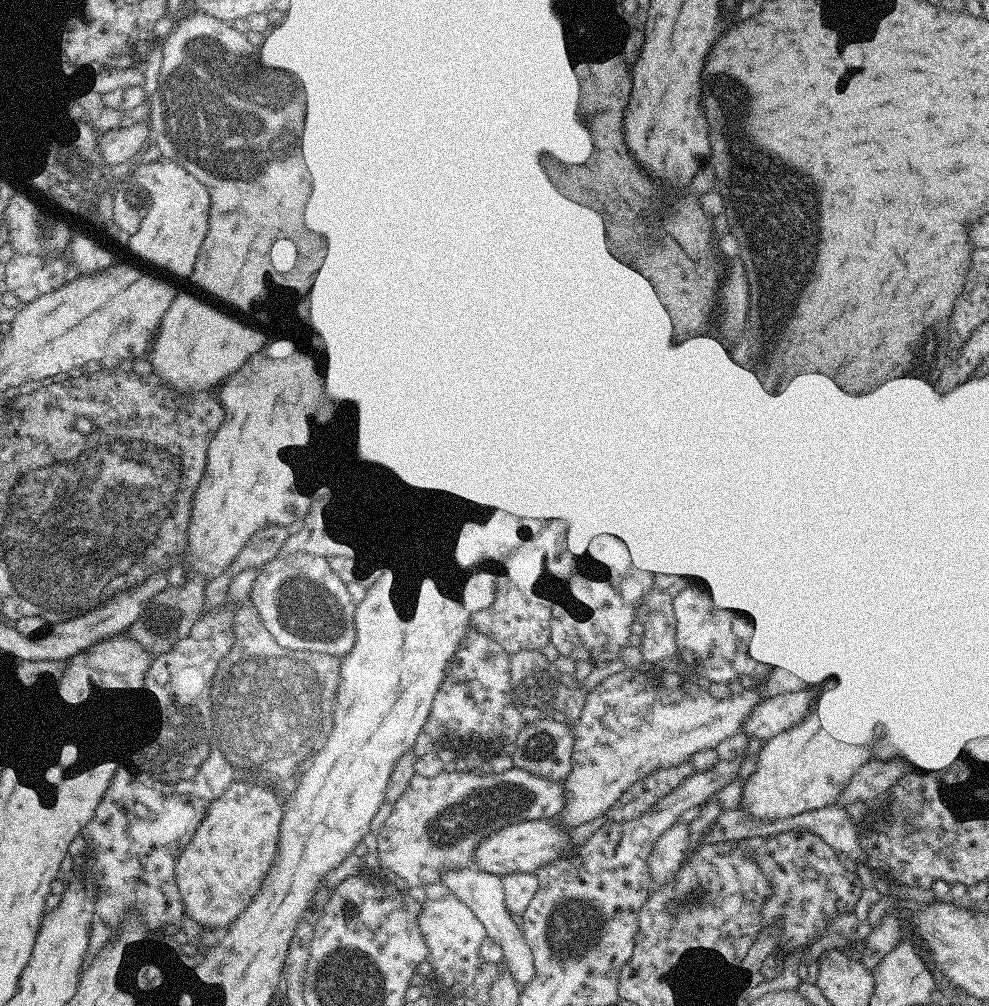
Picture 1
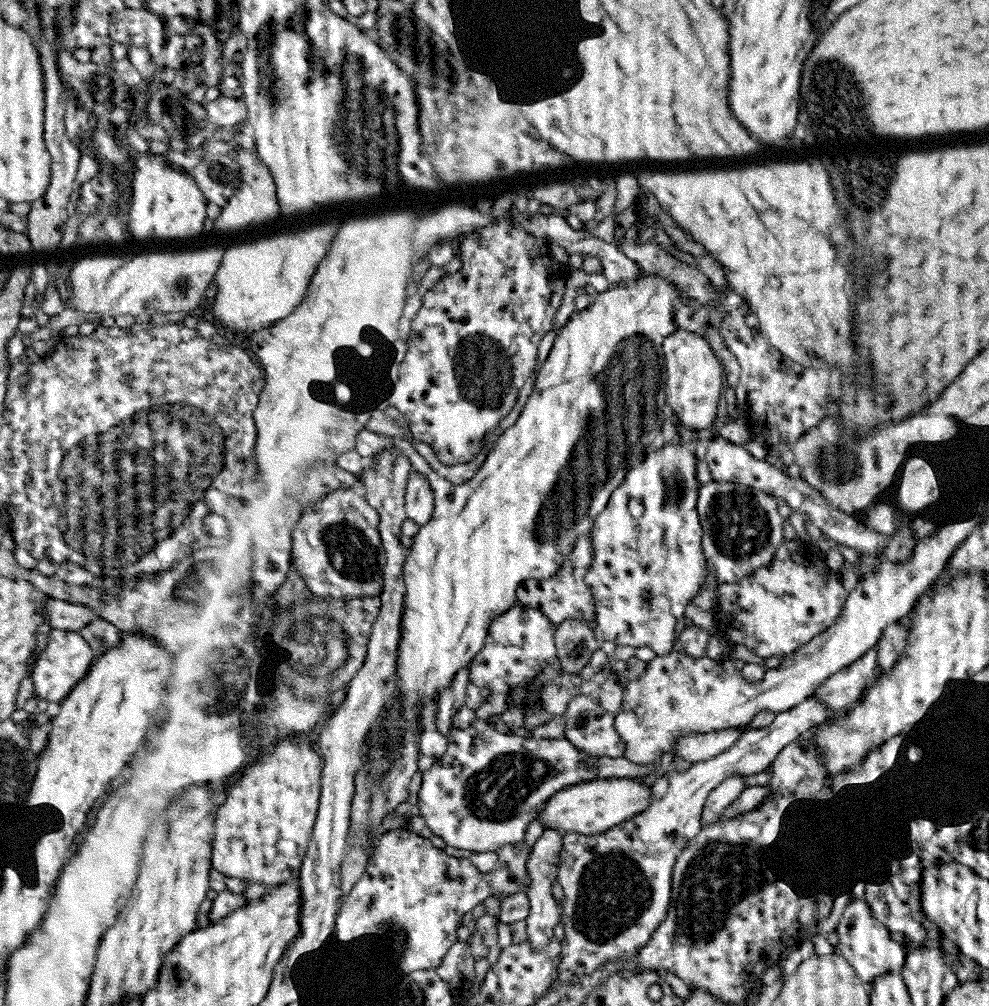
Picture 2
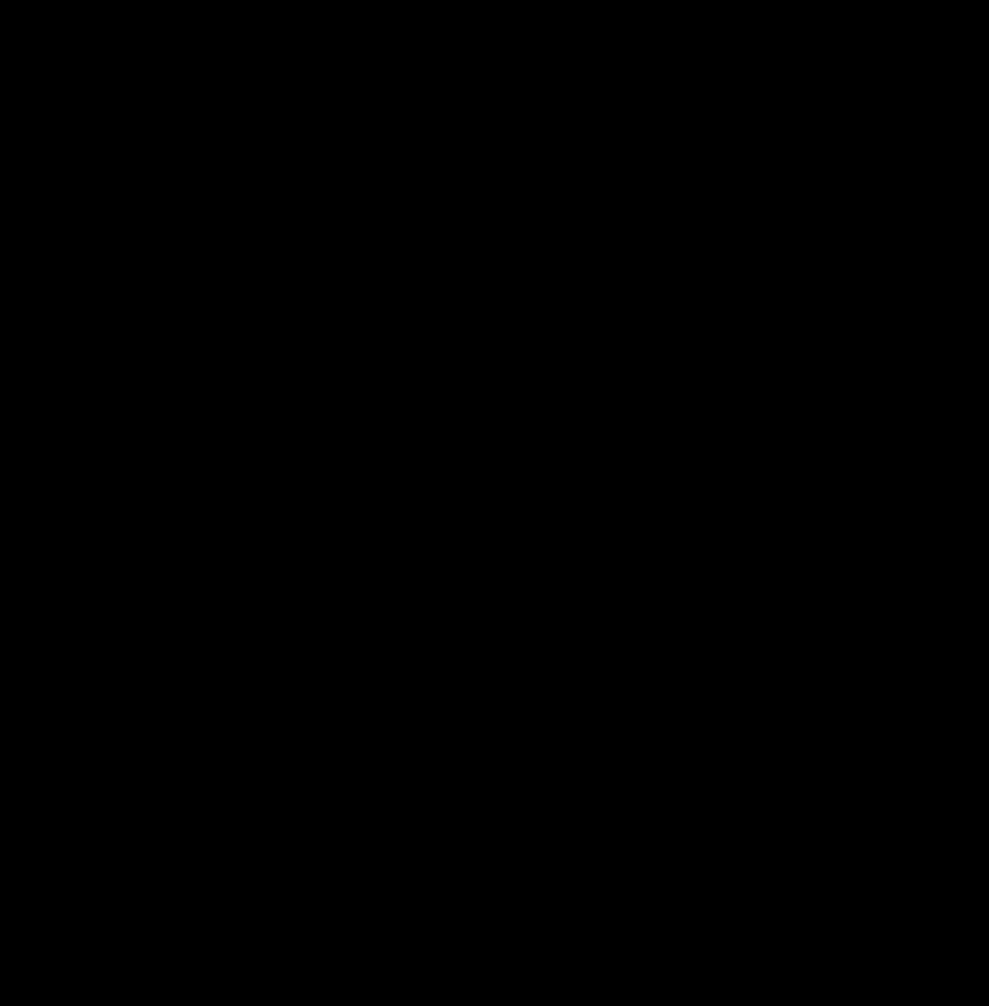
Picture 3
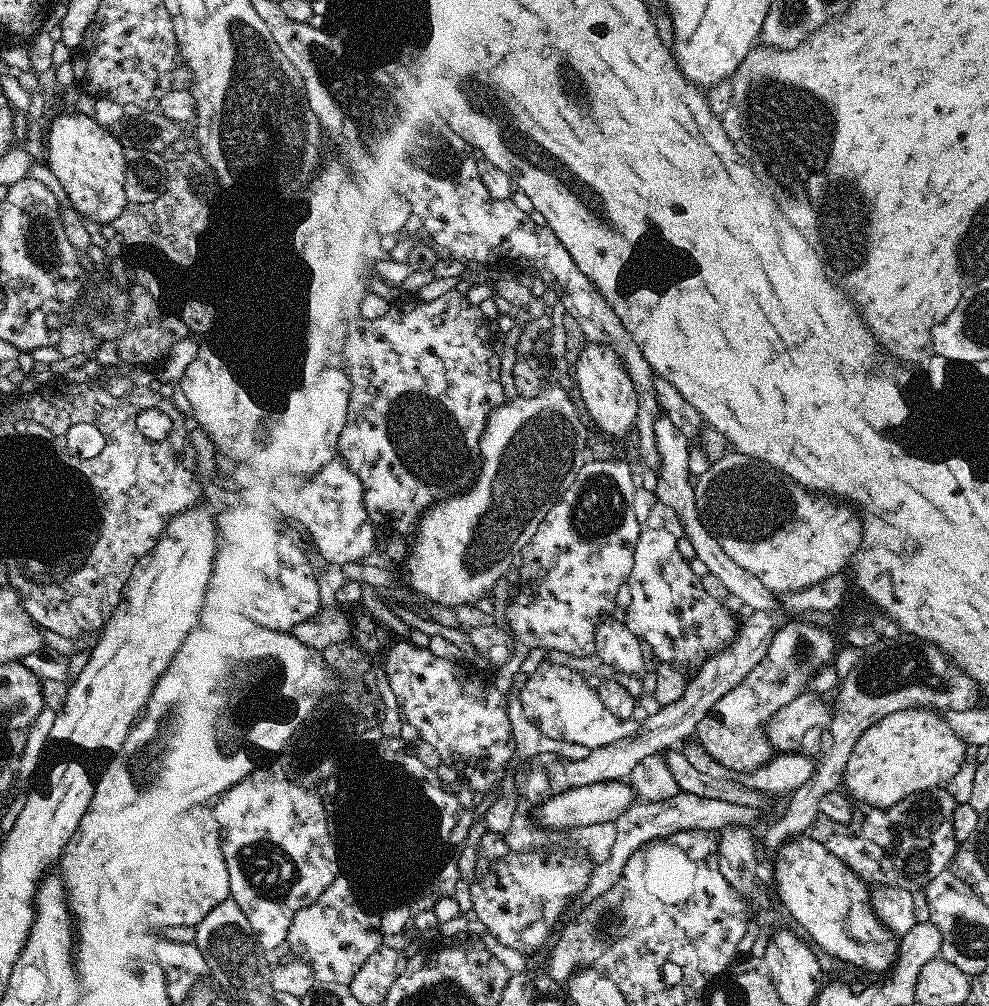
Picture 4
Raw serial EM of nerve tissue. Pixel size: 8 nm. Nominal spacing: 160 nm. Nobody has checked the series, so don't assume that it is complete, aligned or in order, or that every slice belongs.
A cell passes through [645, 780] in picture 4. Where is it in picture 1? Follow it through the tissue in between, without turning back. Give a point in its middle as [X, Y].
[665, 859]

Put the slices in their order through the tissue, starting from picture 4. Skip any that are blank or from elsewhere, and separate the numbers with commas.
4, 2, 1

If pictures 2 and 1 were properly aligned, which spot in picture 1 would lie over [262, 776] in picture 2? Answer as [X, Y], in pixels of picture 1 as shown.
[220, 836]

